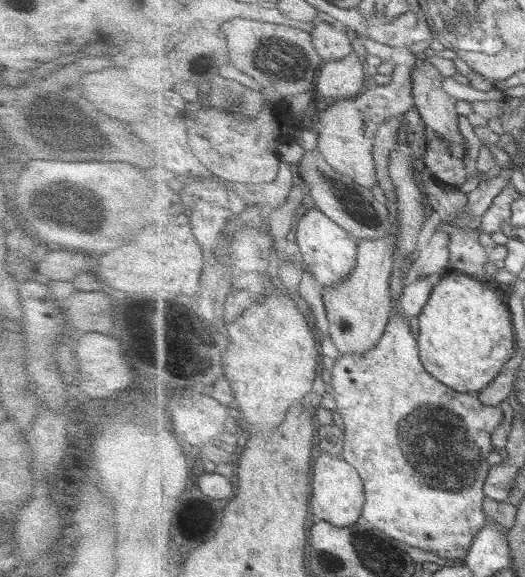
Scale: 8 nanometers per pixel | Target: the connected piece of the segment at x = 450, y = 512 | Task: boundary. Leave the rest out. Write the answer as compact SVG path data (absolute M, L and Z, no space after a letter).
M405 266L398 268L397 276L393 276L393 288L397 289L397 296L394 296L393 319L388 324L385 336L373 350L366 352L366 354L339 356L334 364L334 369L331 371L331 386L333 387L332 392L335 393L337 411L343 414L345 426L347 426L347 440L345 440L347 448L345 448L343 456L345 456L345 460L349 460L354 467L357 467L360 475L364 477L367 499L363 516L367 520L370 520L379 530L386 532L391 538L401 542L404 546L422 548L441 558L447 558L447 560L459 560L459 558L465 560L469 556L473 544L476 543L477 536L484 531L489 521L485 512L485 503L488 499L485 487L489 473L492 471L489 456L491 456L491 452L497 450L493 446L493 432L503 424L505 410L501 406L485 405L485 402L481 401L479 393L468 394L451 389L428 371L421 358L420 341L413 334L410 318L399 314L397 306L395 306L395 301L405 295L405 289L411 284L412 280L410 274L405 274Z

